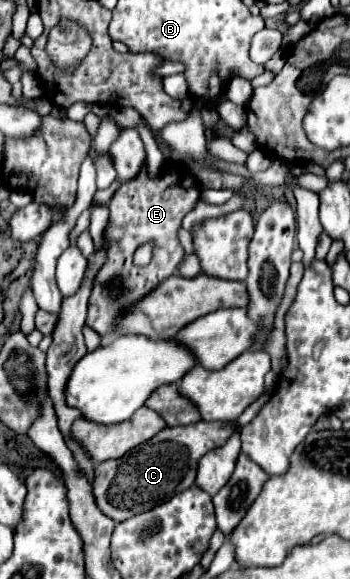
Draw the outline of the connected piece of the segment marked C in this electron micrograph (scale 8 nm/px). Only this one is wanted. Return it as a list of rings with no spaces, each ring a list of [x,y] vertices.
[[[199,421],[187,427],[167,427],[151,441],[135,447],[133,451],[125,453],[119,459],[109,459],[95,465],[95,501],[97,507],[111,517],[115,523],[129,519],[131,515],[139,515],[149,511],[173,495],[189,489],[195,485],[195,475],[199,467],[199,459],[235,435],[237,423],[207,423]]]

